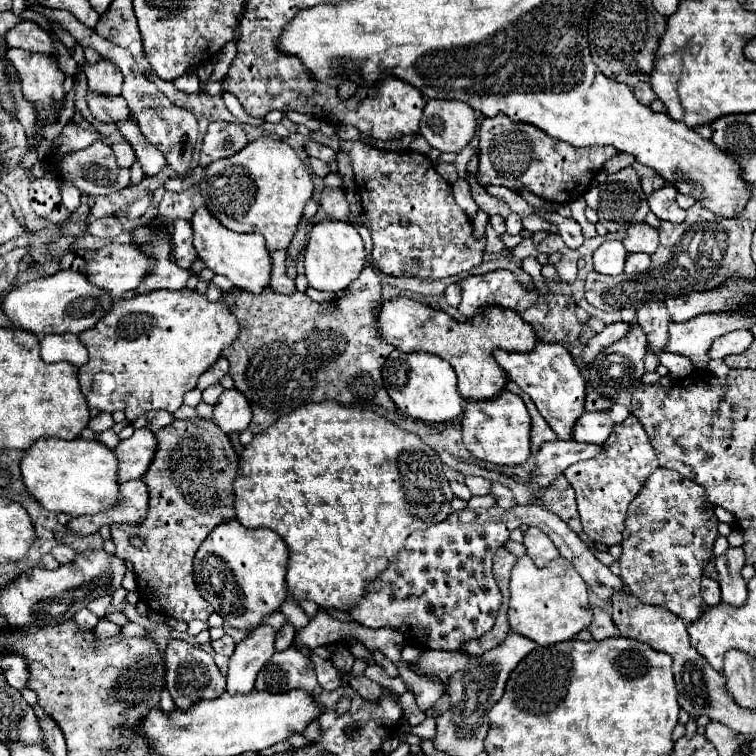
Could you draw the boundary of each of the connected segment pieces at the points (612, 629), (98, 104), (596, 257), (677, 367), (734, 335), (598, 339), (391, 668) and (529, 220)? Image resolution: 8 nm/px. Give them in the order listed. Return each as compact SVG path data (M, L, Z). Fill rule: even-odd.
M593 608L593 622L589 626L589 632L593 634L595 640L605 640L605 638L619 636L619 630L617 630L611 614L603 608Z
M87 92L87 102L91 108L91 114L101 120L101 122L123 122L123 120L133 120L133 114L125 102L123 96L119 98L103 98L101 94Z
M605 240L593 254L593 267L601 274L623 274L627 250L619 240Z
M673 352L663 354L663 358L659 358L659 362L669 368L673 378L685 378L693 370L691 362L685 356L679 356L679 354L673 354Z
M735 330L729 334L723 334L715 338L711 344L711 358L725 358L729 354L741 354L749 348L749 344L755 340L755 336L749 330Z
M617 322L617 324L611 324L607 326L603 332L599 332L595 338L591 338L591 342L587 342L585 350L583 350L583 362L585 364L591 364L591 360L603 352L607 346L611 346L613 342L617 342L619 338L627 336L627 332L631 330L631 326L627 322Z
M373 650L371 654L373 654L375 662L377 662L377 664L379 664L379 666L389 674L389 676L397 676L397 666L395 666L395 664L393 664L393 662L391 662L391 660L381 652L381 650Z
M527 216L527 218L523 218L523 228L525 230L529 230L529 232L537 232L537 230L545 230L545 232L555 232L557 233L557 227L555 224L549 224L549 222L545 222L543 218L539 218L539 216Z

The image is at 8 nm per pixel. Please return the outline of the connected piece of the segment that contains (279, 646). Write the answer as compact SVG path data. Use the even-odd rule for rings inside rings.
M285 624L283 630L277 632L277 638L275 638L275 652L283 652L291 646L293 642L293 634L295 634L295 628L291 624Z

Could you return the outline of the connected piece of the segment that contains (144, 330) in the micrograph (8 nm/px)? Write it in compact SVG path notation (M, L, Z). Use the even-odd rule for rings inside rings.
M181 288L181 290L157 290L151 294L143 294L143 296L133 296L131 300L117 300L115 306L111 308L111 314L107 314L107 318L103 318L103 322L99 322L99 326L95 326L95 330L87 330L83 334L79 334L79 340L85 344L85 348L89 350L89 362L79 368L79 388L81 394L85 396L87 404L91 408L97 408L101 412L115 412L115 410L123 410L129 422L135 422L141 414L145 414L147 410L167 410L167 412L175 412L181 404L183 404L183 394L187 390L193 390L197 386L197 378L207 372L219 358L221 352L231 346L239 336L239 322L235 318L235 314L231 312L231 308L227 304L223 304L223 300L217 302L209 302L205 294L199 294L197 290L189 290L189 288Z

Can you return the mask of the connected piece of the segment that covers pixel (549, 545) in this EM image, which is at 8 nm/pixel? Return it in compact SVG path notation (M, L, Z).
M527 528L523 544L527 546L527 554L531 556L531 560L539 568L547 566L551 560L561 556L559 550L555 548L555 544L549 540L549 536L543 530L539 530L539 528Z

